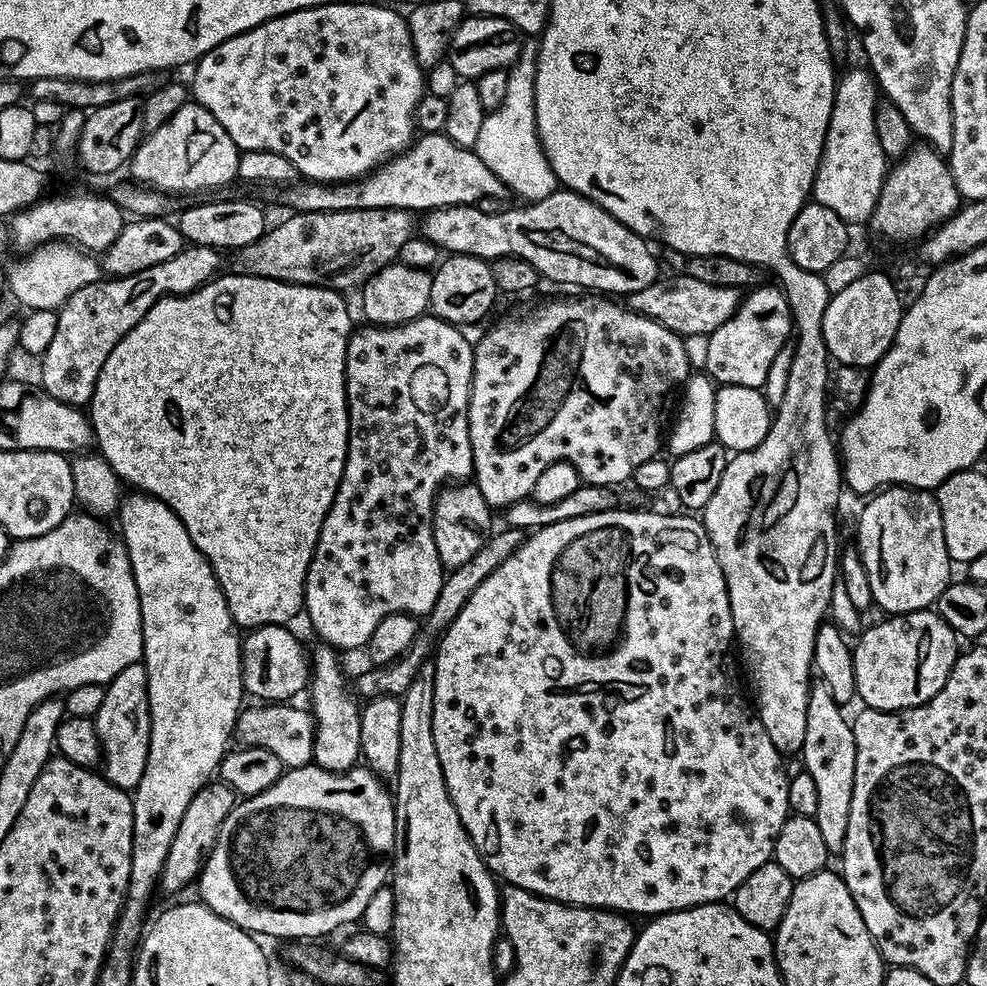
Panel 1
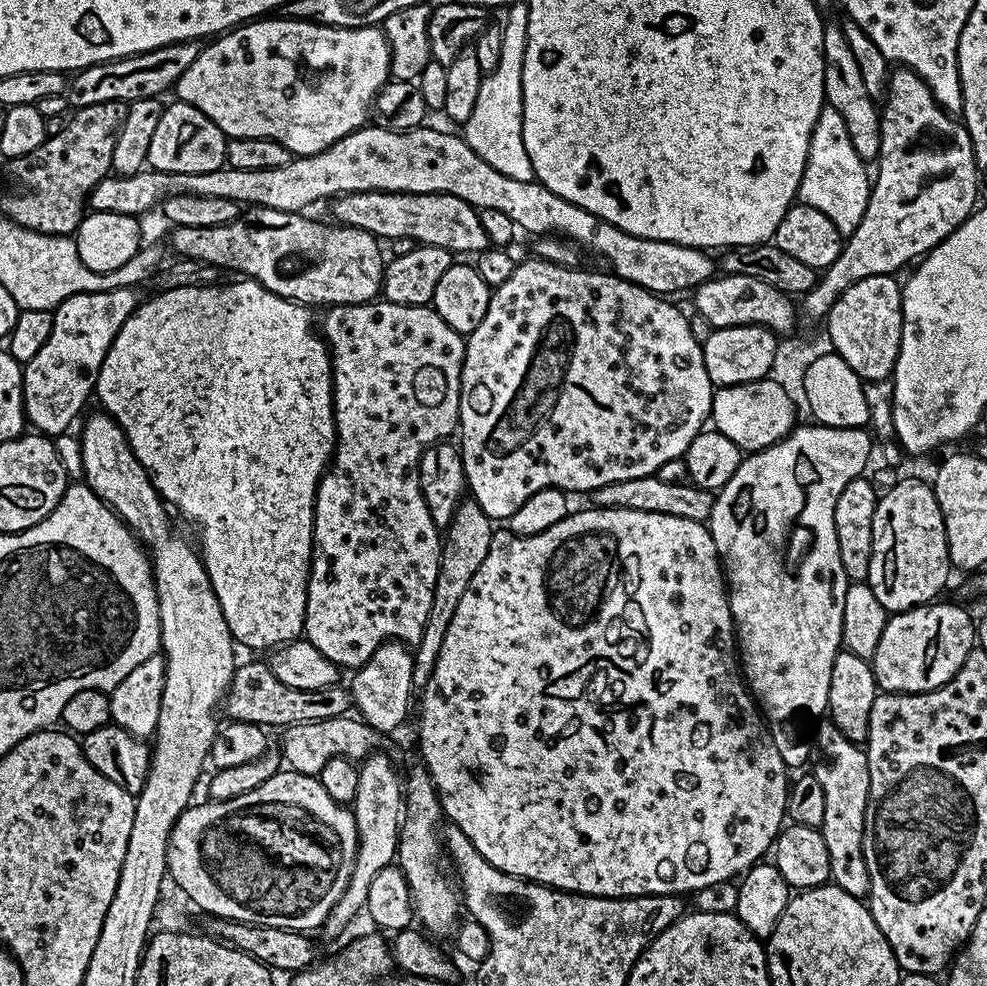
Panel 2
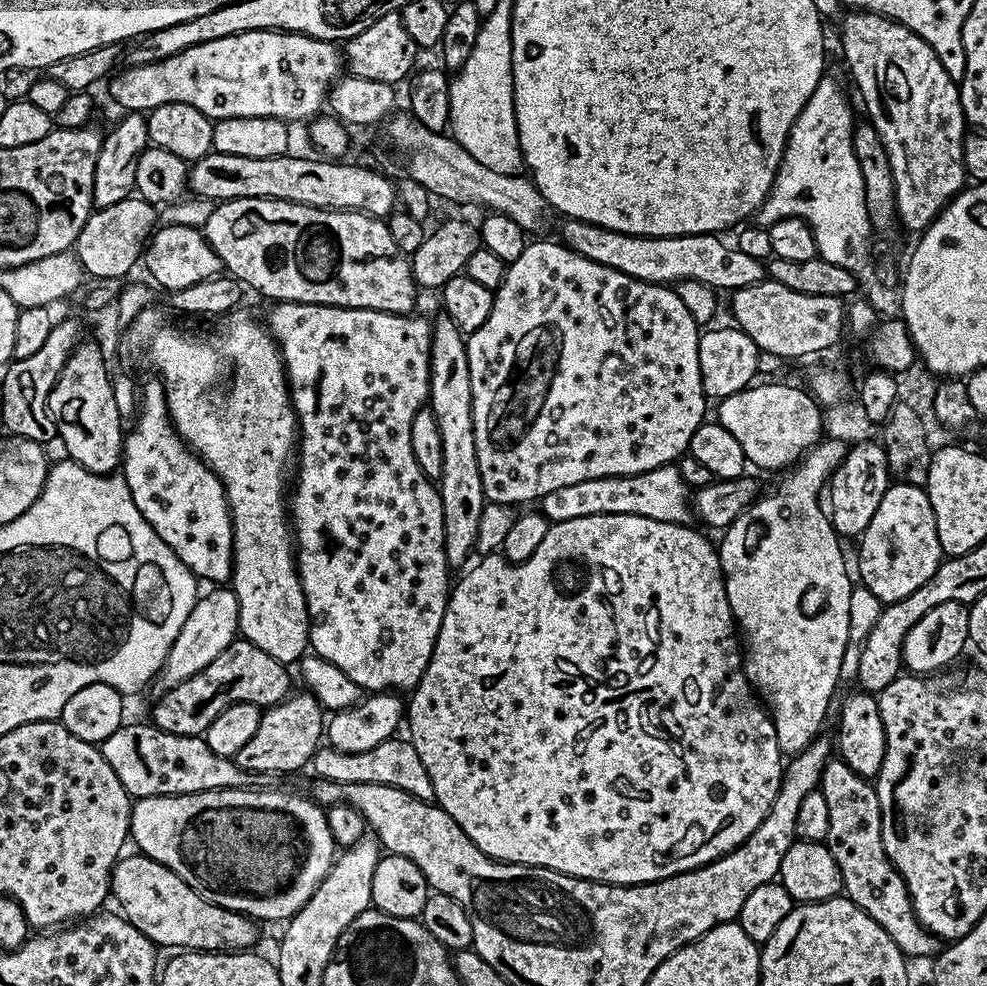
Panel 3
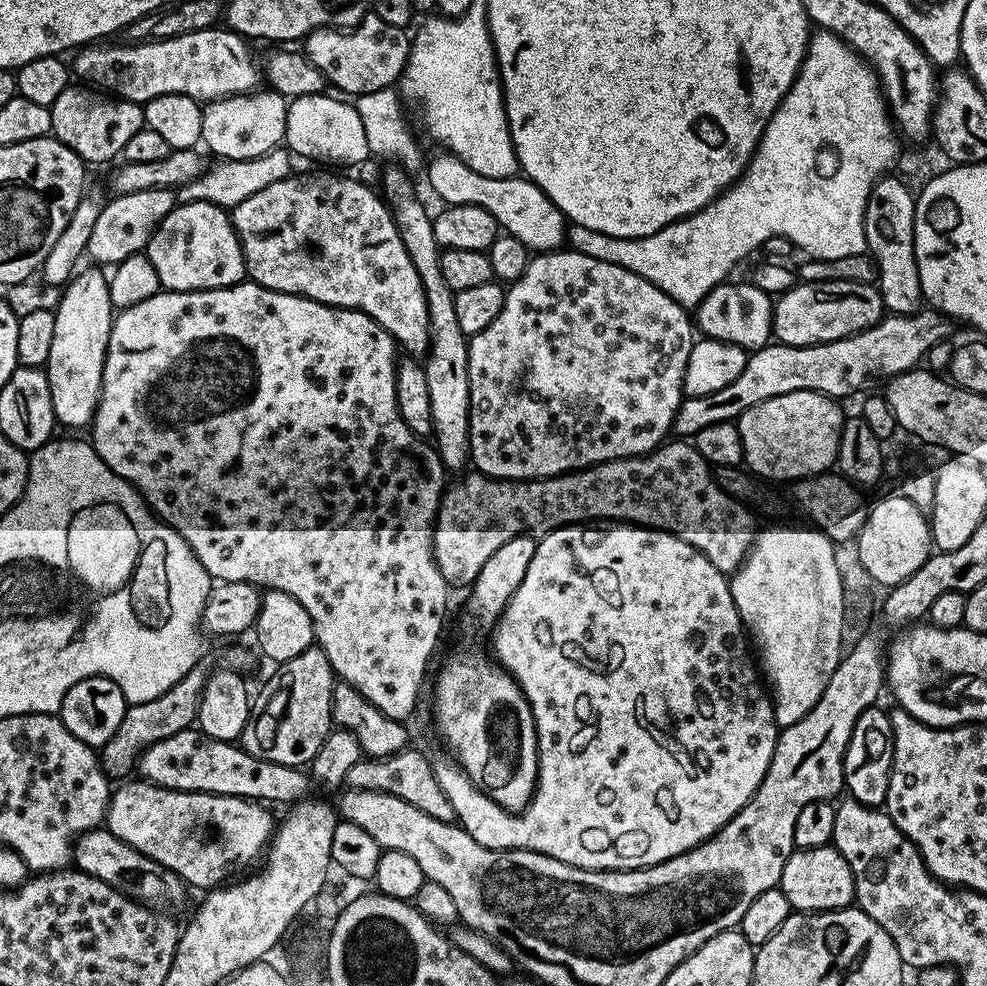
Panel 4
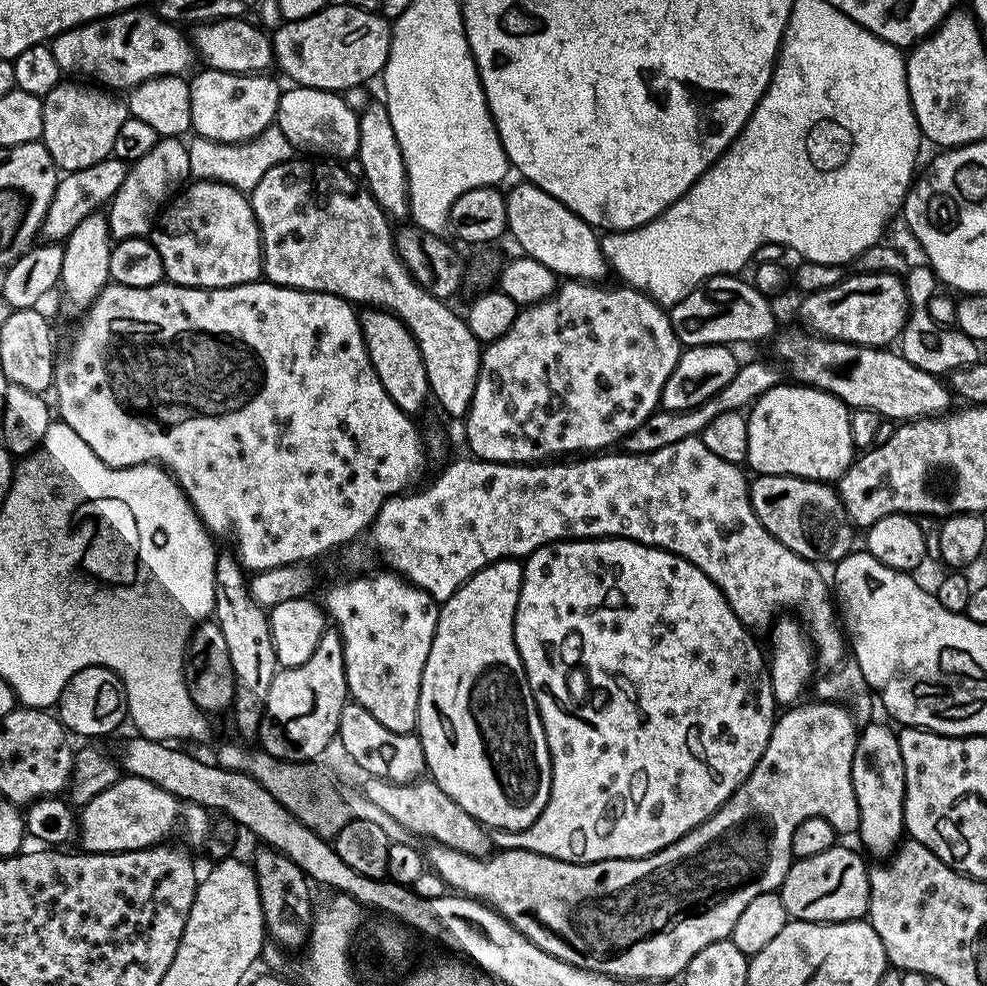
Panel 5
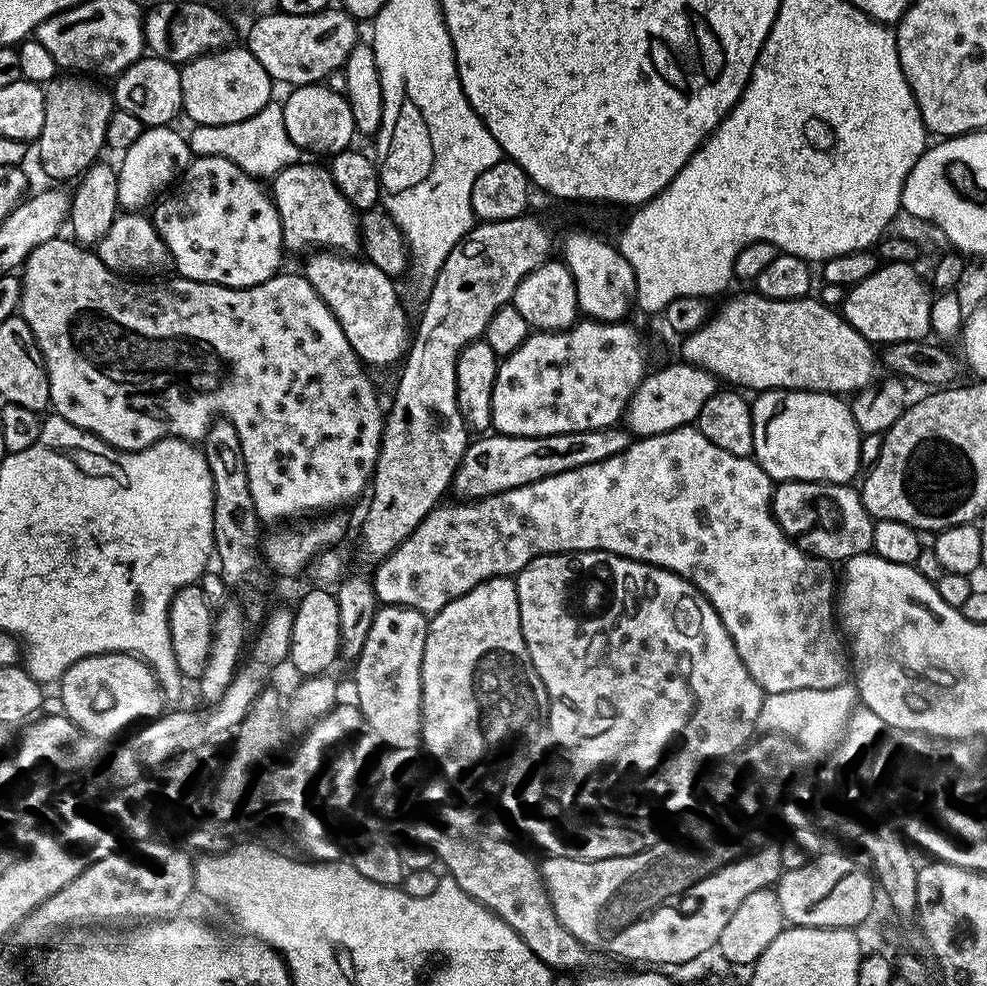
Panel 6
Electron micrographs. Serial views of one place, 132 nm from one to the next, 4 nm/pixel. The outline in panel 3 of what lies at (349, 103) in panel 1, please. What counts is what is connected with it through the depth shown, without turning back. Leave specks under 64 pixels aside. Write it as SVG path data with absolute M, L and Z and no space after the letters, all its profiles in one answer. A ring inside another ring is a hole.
M254 30L246 34L230 34L230 38L214 38L214 42L190 46L190 50L182 50L182 54L155 60L152 64L133 64L125 69L125 72L117 71L107 84L109 94L128 112L147 114L158 106L185 104L194 106L194 110L213 122L226 118L278 118L285 122L308 122L323 109L320 107L325 107L328 89L341 75L342 52L331 40L293 32Z

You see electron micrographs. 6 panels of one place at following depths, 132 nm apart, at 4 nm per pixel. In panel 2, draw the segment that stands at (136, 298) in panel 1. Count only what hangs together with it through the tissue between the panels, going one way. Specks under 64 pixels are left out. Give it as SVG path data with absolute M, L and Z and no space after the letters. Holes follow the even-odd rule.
M135 287L110 289L108 292L74 293L66 298L52 312L52 329L50 338L46 338L46 346L30 358L30 362L23 365L24 373L24 415L27 423L32 424L37 433L49 438L63 436L68 428L76 420L76 415L84 408L96 390L98 370L106 358L106 354L112 345L112 339L118 334L118 330L130 319L132 313L138 307L136 300L137 289Z

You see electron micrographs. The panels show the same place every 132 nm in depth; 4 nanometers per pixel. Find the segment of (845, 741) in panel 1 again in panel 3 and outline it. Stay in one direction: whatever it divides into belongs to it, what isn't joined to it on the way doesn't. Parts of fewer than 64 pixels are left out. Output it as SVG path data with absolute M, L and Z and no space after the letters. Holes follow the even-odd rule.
M832 758L820 773L818 790L826 798L826 806L830 809L826 843L830 854L834 854L834 862L838 862L843 895L870 914L870 918L874 918L874 922L890 934L905 957L935 957L941 951L941 941L920 925L920 919L912 910L912 896L906 882L882 846L882 810L875 783L850 770L844 760Z

